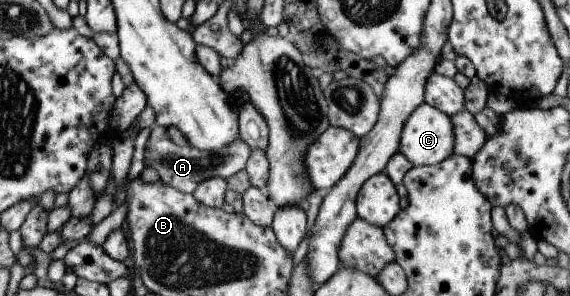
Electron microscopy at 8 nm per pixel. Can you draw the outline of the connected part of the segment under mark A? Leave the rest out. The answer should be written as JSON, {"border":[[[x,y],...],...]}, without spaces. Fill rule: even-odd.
{"border":[[[154,125],[150,129],[150,135],[148,135],[146,147],[144,147],[144,159],[149,167],[156,171],[159,179],[165,185],[170,185],[173,189],[188,194],[192,194],[194,187],[206,179],[219,176],[226,180],[236,171],[241,171],[245,167],[248,155],[250,155],[250,149],[246,143],[241,141],[239,136],[234,141],[221,146],[218,151],[198,151],[186,143],[175,145],[167,138],[165,128],[158,125]]]}

